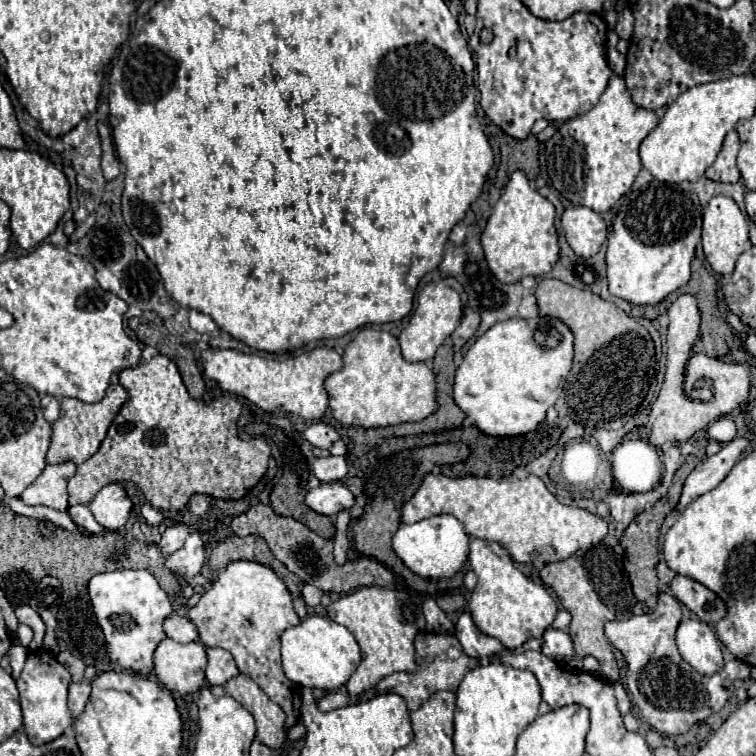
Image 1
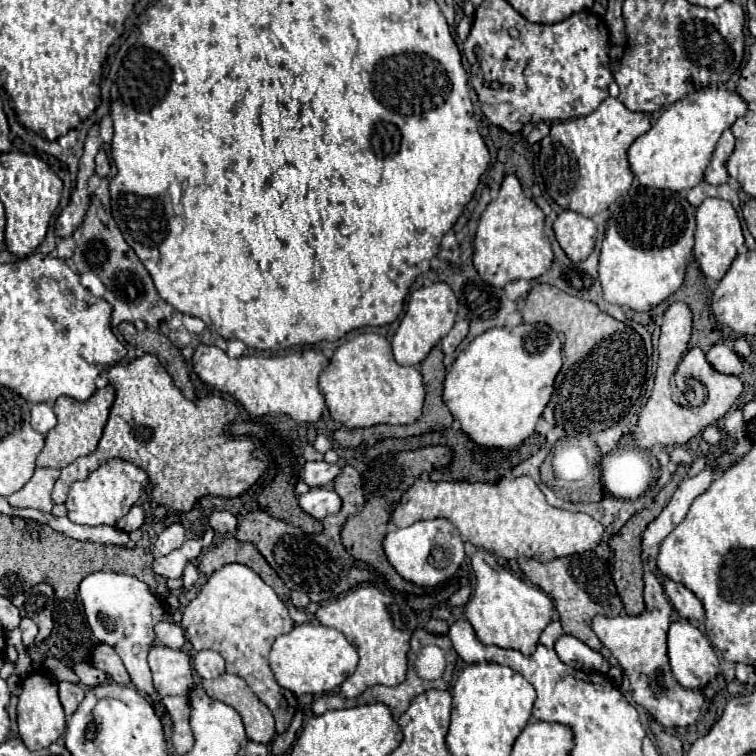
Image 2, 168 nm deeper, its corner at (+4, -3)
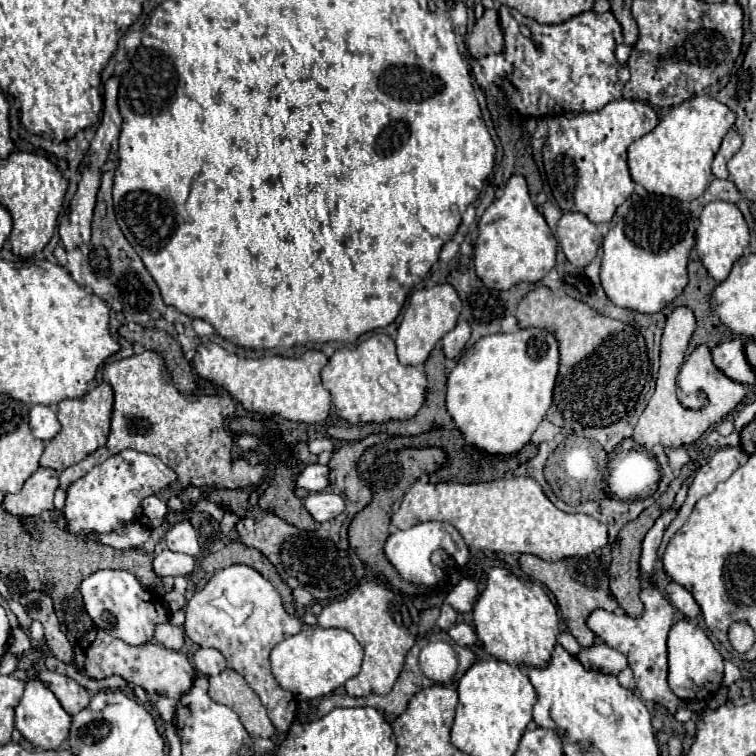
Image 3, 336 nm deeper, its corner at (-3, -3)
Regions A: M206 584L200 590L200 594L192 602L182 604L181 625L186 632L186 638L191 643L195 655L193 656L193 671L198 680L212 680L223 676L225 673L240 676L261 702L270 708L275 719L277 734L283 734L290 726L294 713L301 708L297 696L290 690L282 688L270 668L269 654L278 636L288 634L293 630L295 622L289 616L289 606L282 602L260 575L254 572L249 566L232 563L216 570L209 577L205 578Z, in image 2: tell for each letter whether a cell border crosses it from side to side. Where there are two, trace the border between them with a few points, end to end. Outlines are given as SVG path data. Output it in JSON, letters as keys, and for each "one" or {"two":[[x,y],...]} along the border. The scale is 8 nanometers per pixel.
{"A":{"two":[[195,653],[202,649],[213,649],[225,662],[226,672]]}}

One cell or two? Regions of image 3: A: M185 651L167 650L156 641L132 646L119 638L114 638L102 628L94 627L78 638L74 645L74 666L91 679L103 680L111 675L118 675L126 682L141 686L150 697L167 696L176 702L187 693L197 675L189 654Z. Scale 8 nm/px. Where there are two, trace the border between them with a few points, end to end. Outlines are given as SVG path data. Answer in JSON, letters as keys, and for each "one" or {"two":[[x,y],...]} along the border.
{"A":"one"}

